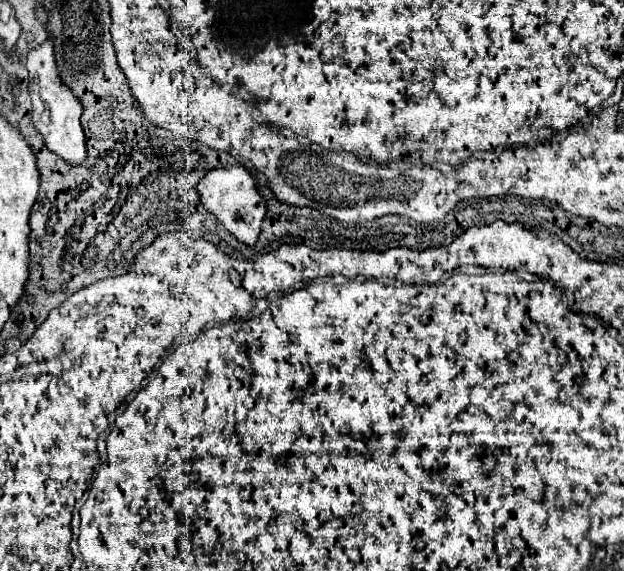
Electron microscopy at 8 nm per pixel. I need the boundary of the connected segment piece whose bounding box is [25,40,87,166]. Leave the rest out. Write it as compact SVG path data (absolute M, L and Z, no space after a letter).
M47 40L39 48L31 50L25 58L25 66L29 70L29 80L31 80L29 82L29 92L31 92L31 100L33 100L31 122L33 122L35 130L43 136L45 148L55 152L57 156L61 156L71 166L83 164L87 158L87 146L85 146L85 136L83 136L83 128L79 122L81 104L71 94L71 90L65 88L63 82L59 80L59 72L57 72L55 58L53 58L53 42Z

